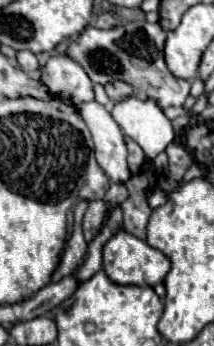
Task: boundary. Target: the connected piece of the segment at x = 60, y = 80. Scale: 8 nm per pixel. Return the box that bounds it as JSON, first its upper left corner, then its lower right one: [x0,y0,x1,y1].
[42,54,94,106]

